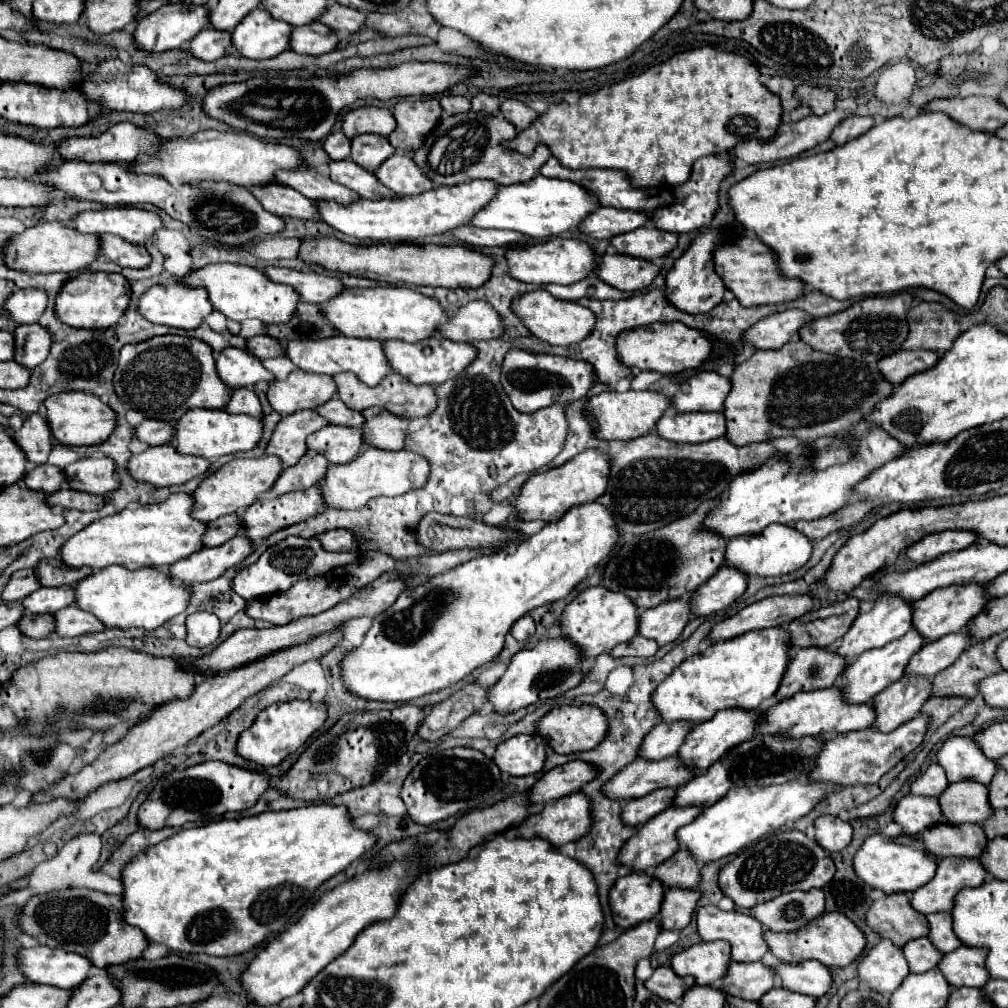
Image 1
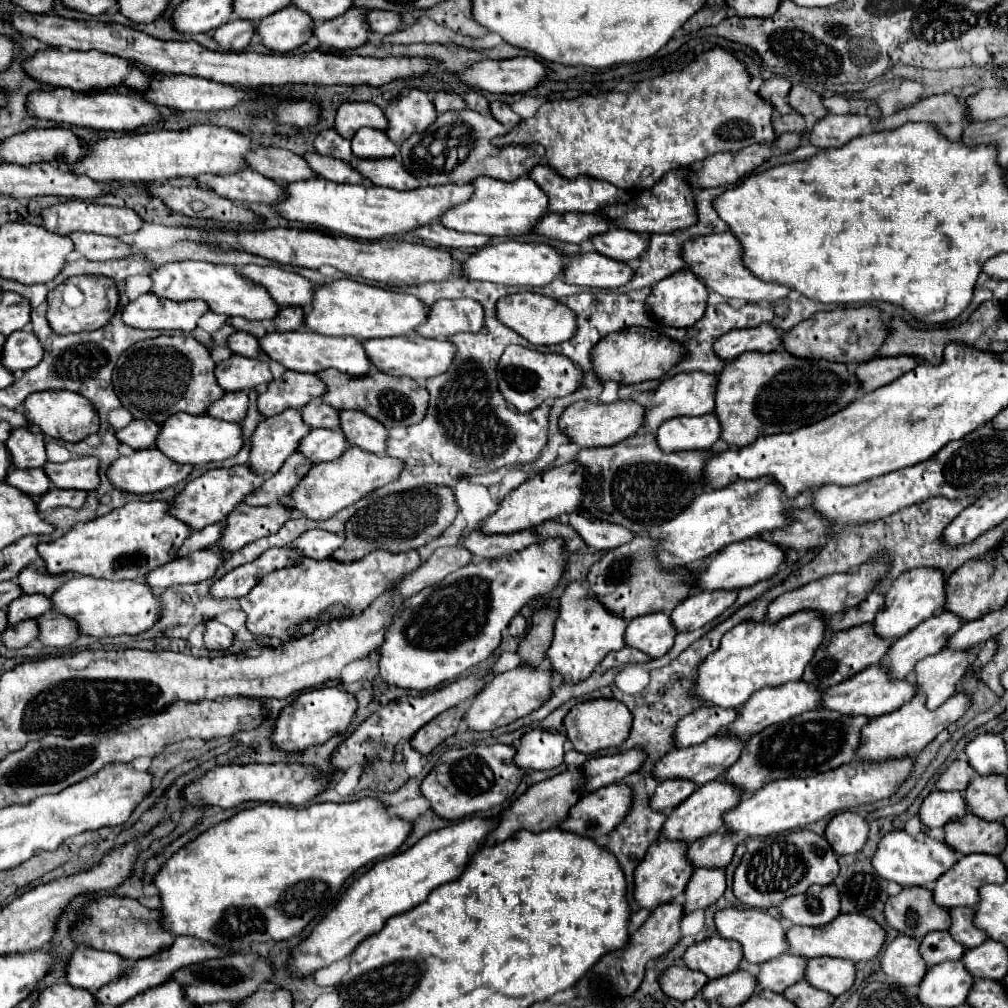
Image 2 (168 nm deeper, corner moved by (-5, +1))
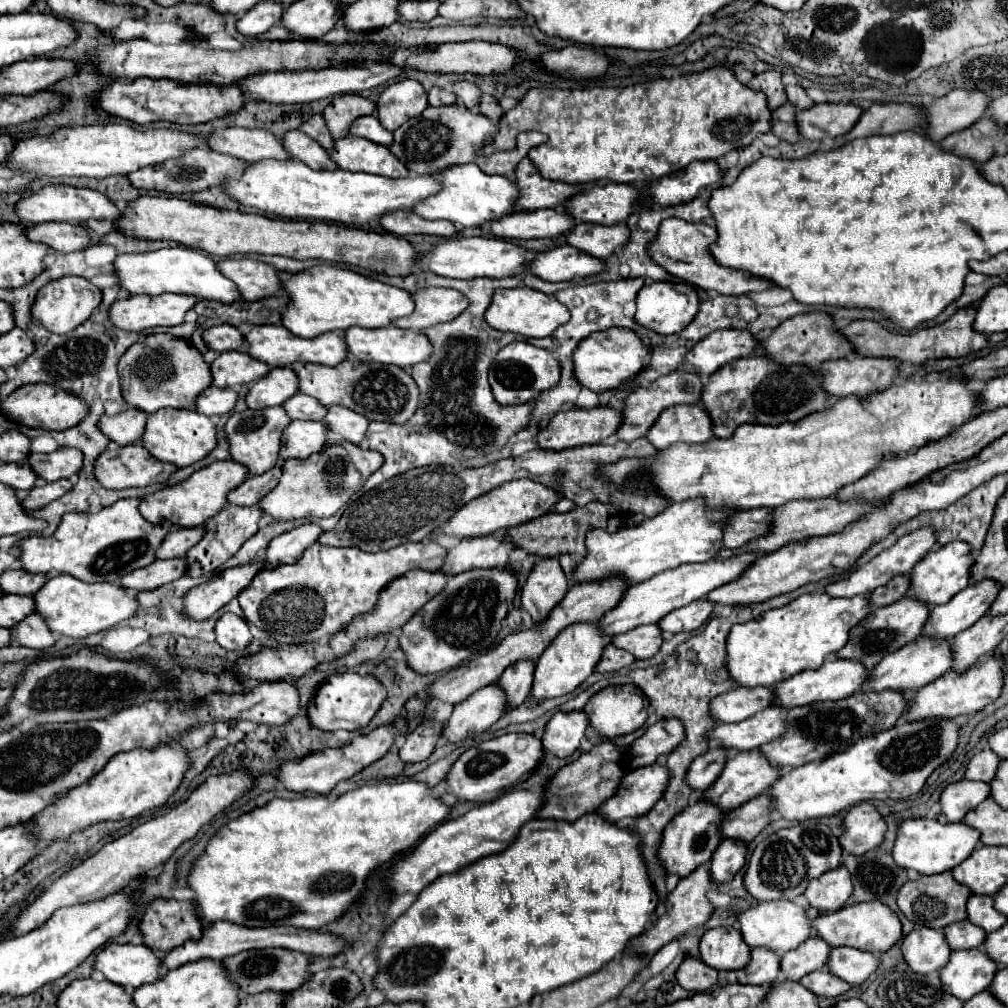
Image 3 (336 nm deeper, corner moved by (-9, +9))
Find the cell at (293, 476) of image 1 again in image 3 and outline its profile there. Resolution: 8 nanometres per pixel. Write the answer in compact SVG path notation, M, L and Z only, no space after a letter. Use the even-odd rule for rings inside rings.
M269 469L263 475L253 475L245 483L241 483L237 489L233 489L227 495L229 503L235 505L257 505L279 481L279 475L275 473L277 469Z

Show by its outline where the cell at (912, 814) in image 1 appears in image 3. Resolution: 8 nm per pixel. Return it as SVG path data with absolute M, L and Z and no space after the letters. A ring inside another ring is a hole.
M959 781L951 783L941 791L939 805L941 805L941 815L949 823L959 823L967 811L975 809L979 803L983 803L989 797L989 785L979 783L979 781Z

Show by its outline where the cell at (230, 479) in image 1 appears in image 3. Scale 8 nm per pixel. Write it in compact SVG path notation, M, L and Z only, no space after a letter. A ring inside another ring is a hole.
M215 461L195 471L189 479L143 497L139 511L151 523L159 523L161 519L167 519L173 521L173 525L177 527L201 527L225 507L229 491L233 491L247 479L249 479L249 469L245 465L237 461Z

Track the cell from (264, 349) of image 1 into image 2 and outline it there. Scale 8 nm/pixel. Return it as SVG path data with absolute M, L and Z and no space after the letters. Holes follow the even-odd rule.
M235 331L233 335L229 335L227 345L229 345L231 353L235 353L235 355L243 355L243 357L259 357L261 355L261 351L257 347L257 339L243 331Z

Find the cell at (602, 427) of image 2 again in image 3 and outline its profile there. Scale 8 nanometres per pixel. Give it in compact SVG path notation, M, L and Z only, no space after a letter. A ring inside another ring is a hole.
M593 407L593 409L567 409L561 413L553 415L553 421L537 435L539 447L545 449L569 449L569 447L579 447L579 445L589 445L589 443L603 443L611 435L617 433L621 427L621 411L609 409L609 407Z

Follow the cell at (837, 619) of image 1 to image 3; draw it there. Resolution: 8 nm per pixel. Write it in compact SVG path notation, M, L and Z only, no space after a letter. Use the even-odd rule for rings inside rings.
M895 575L887 585L875 589L869 597L869 603L873 607L885 607L885 605L891 605L895 601L899 601L903 595L905 595L905 585L909 583L907 575Z

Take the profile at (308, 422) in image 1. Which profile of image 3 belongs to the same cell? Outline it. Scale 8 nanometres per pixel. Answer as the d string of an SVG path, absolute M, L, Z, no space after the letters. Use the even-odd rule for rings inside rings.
M267 407L267 409L247 409L243 413L235 413L227 425L227 439L231 445L231 459L243 463L251 475L261 475L267 469L271 469L279 461L279 449L281 449L281 435L285 427L291 423L291 417L283 407Z

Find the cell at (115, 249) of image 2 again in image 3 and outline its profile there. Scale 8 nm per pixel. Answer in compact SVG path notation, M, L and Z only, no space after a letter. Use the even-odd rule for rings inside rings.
M39 223L27 227L27 237L31 241L41 241L61 253L83 251L91 245L91 237L85 227L71 223Z

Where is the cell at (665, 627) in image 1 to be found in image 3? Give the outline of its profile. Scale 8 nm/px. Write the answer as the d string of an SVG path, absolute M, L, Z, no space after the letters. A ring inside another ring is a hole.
M657 623L641 625L637 629L631 629L629 633L619 633L613 637L613 645L627 649L637 659L653 657L661 649L661 643L663 643L663 637Z

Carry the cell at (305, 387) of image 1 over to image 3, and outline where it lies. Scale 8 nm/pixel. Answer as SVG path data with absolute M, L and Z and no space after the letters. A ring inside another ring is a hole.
M291 367L271 369L263 379L259 379L247 395L249 409L265 409L283 405L299 391L299 377Z

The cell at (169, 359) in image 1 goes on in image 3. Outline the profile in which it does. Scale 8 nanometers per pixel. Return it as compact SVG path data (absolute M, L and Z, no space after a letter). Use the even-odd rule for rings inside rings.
M151 333L133 343L119 361L119 377L123 399L145 413L155 413L163 407L195 409L197 395L213 383L211 369L205 363L203 353L193 343L169 333Z

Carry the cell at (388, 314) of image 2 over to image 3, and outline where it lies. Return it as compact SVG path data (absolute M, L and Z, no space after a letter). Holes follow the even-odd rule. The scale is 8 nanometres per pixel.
M315 265L297 275L291 275L283 281L283 287L291 297L291 303L283 311L283 325L291 333L307 339L327 331L345 331L355 325L365 329L381 329L391 325L395 319L407 317L415 311L413 295L405 289L385 285L377 279L333 265Z

